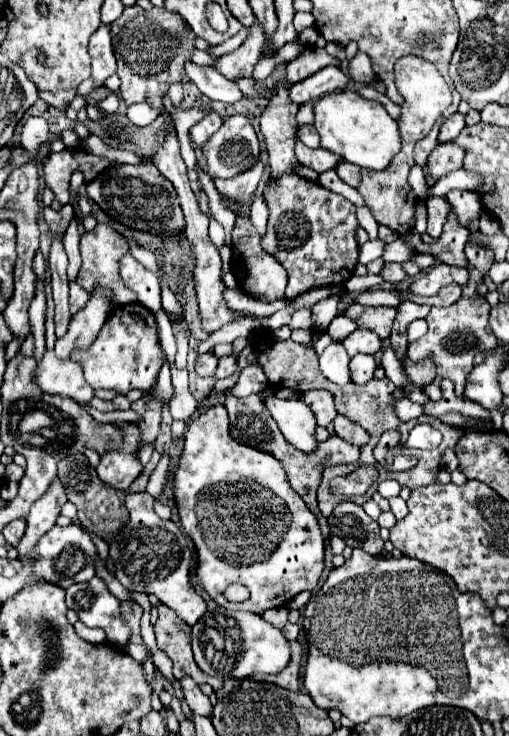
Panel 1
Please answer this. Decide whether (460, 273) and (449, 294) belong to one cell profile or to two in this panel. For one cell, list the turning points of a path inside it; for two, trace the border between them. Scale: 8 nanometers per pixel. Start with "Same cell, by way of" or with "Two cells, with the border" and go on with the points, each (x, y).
Two cells, with the border (407, 295), (433, 297), (437, 295), (437, 292), (441, 291), (441, 288), (444, 288), (449, 284), (457, 283), (460, 287), (462, 287)

